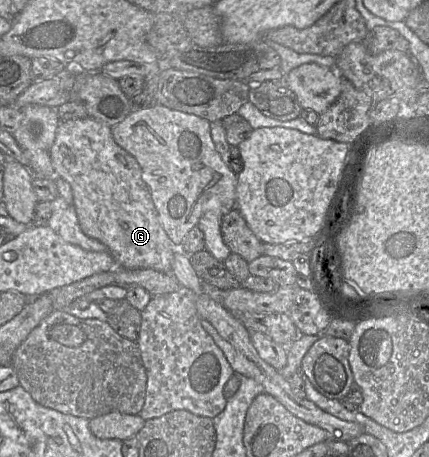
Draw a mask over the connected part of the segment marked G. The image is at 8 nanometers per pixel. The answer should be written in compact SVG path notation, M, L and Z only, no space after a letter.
M88 116L60 122L50 149L55 175L69 183L79 225L85 235L108 247L116 267L123 269L154 269L171 273L174 255L181 252L162 227L150 191L142 179L142 170L136 159L117 145L111 127Z

